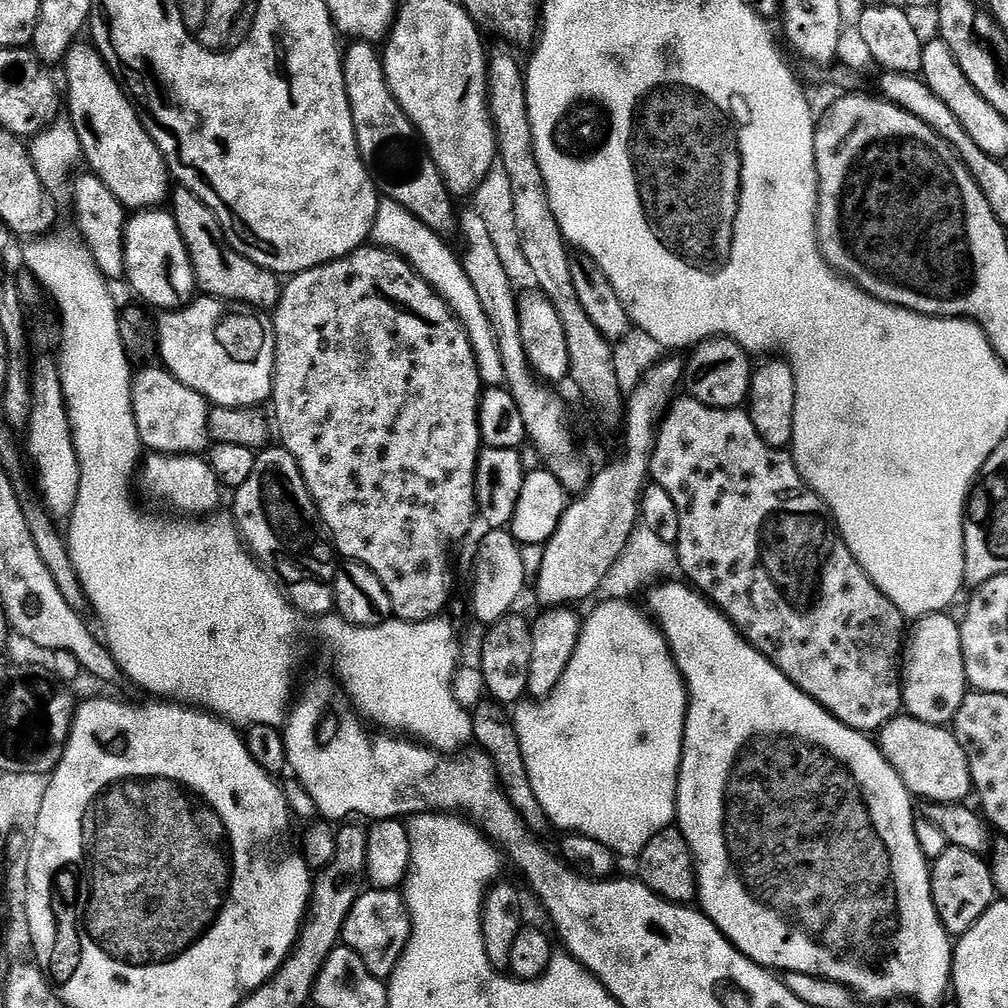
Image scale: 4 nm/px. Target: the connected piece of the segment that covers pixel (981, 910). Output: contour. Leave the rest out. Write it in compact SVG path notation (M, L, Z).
M949 846L946 854L942 854L942 858L938 858L931 865L930 871L932 873L932 897L942 926L946 929L948 935L953 938L964 936L974 926L974 922L978 922L978 918L982 918L982 914L986 914L986 910L998 896L992 881L992 869L989 861L983 855L970 850Z

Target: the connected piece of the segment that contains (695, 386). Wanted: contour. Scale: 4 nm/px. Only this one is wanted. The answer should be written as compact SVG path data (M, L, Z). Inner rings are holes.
M718 336L695 345L687 356L688 364L686 360L682 368L682 384L688 387L685 389L692 399L711 408L738 408L749 403L754 363L742 345Z

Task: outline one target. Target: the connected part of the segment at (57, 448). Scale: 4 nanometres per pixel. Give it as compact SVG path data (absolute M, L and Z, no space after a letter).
M52 366L49 370L44 392L35 393L31 428L32 448L36 451L36 464L40 467L40 480L44 483L42 495L47 501L48 510L53 514L71 513L80 489L80 463L72 444L73 431L68 421L68 403L64 401L59 367Z

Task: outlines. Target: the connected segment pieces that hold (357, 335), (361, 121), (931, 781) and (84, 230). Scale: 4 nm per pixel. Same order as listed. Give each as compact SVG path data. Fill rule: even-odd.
M365 246L357 250L357 252L350 253L349 256L344 257L342 260L335 260L305 272L297 272L295 276L291 277L283 285L280 303L276 305L274 315L272 316L272 325L276 335L276 373L272 375L272 394L270 397L270 405L272 404L273 410L276 411L274 428L278 433L279 443L292 455L294 462L298 462L302 478L310 490L312 501L316 503L316 509L320 511L320 519L323 520L324 527L337 553L345 561L364 564L370 570L374 570L374 574L378 574L382 586L386 586L386 594L390 594L392 614L395 619L404 620L407 624L437 619L443 613L440 611L447 606L448 599L452 596L452 568L448 565L448 551L451 550L452 543L455 540L462 539L471 530L472 519L475 521L478 516L478 509L476 507L476 463L482 451L482 441L480 439L480 397L482 395L480 380L482 380L482 373L478 370L478 362L476 361L476 355L472 349L468 332L461 326L460 319L448 308L446 301L441 296L438 296L435 290L398 253L389 252L387 248L377 248L375 246Z
M352 42L349 45L342 56L346 94L354 118L360 157L376 183L377 193L383 199L398 202L398 206L410 210L414 218L430 226L430 230L438 235L455 237L458 232L457 201L448 191L429 146L424 143L402 106L398 106L384 73L381 53L377 49L375 52L372 49L375 47L368 42Z
M901 714L879 729L878 743L886 762L894 766L898 778L902 778L913 797L920 799L921 796L921 801L933 804L958 804L967 801L968 795L973 795L970 762L955 731Z
M78 176L71 188L72 204L76 207L76 228L80 231L79 239L90 250L98 270L102 270L102 274L109 282L123 281L128 274L124 231L130 219L129 213L122 206L122 202L118 202L118 198L110 194L106 182L102 182L97 176Z

